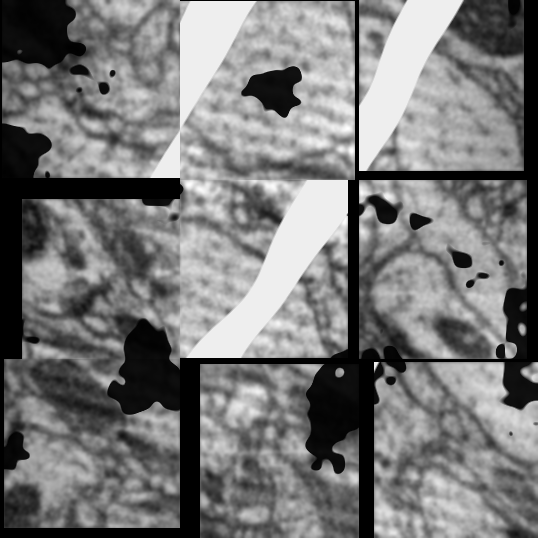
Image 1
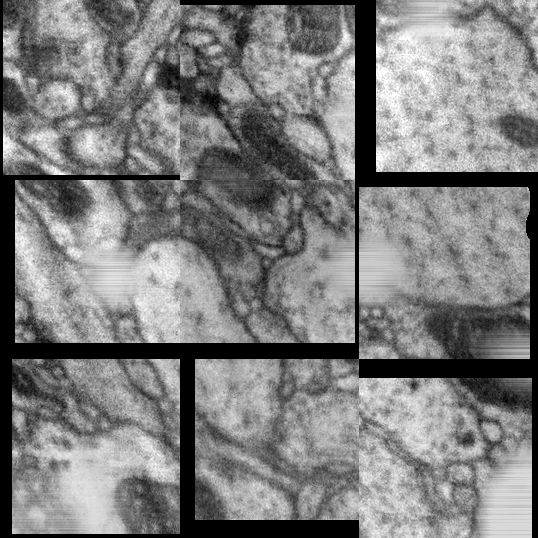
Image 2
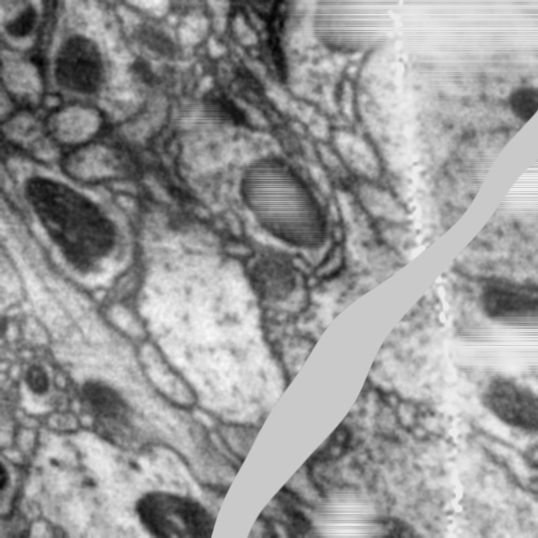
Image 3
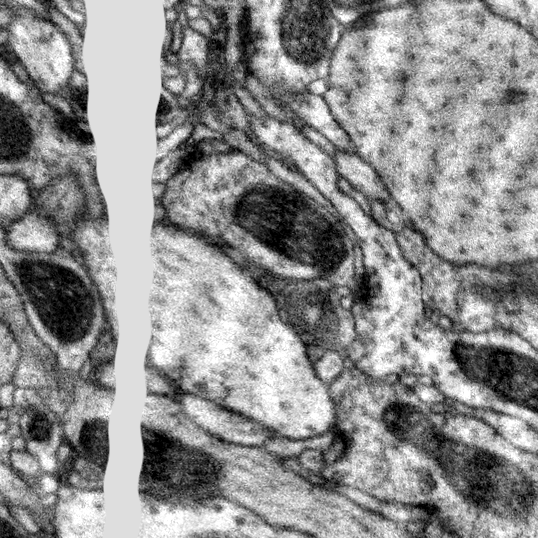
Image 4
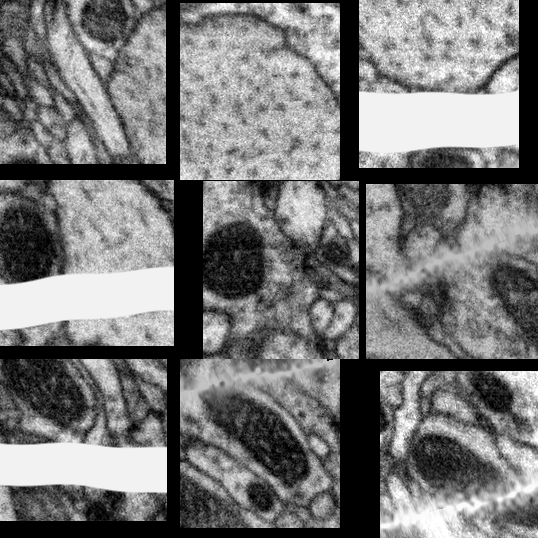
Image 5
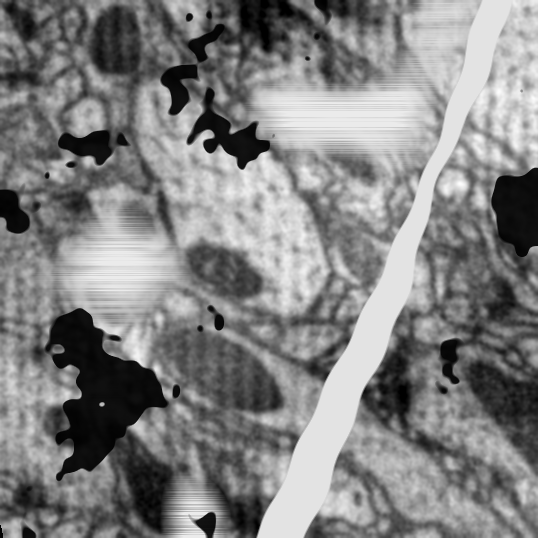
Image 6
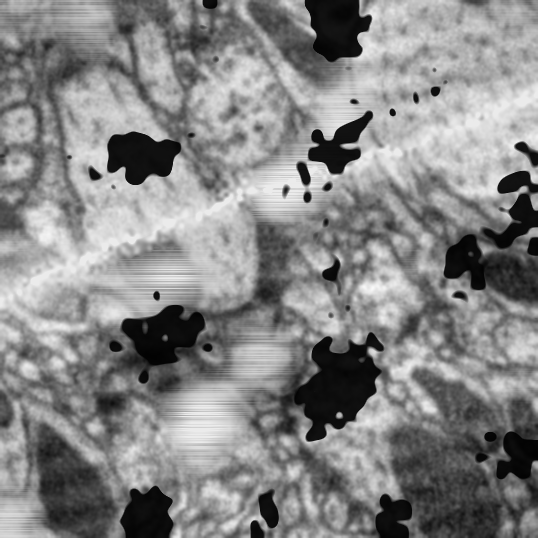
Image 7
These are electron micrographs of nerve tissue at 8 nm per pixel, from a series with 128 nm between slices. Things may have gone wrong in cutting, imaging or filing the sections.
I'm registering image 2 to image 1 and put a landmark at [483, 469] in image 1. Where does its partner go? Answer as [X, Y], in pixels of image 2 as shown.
[227, 243]

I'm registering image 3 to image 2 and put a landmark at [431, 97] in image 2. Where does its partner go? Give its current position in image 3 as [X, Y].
[443, 81]

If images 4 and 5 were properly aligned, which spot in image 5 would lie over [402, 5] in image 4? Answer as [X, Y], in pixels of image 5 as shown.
[202, 32]

